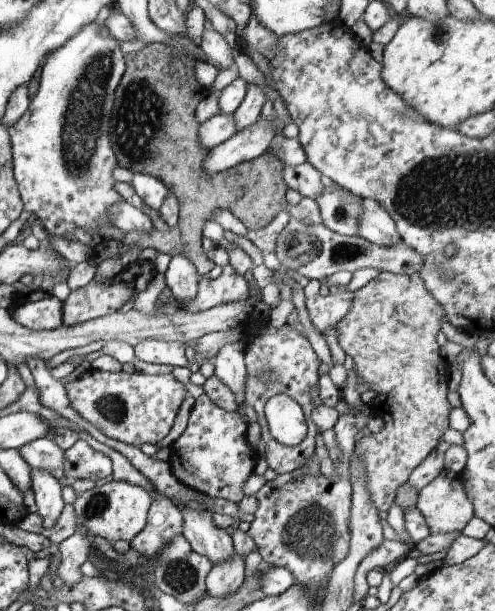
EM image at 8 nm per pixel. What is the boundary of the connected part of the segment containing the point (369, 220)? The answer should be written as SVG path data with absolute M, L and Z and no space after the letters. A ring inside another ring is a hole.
M361 199L360 203L362 208L358 215L359 236L380 246L392 246L401 240L396 221L393 221L382 204L375 209L369 209L364 199Z

